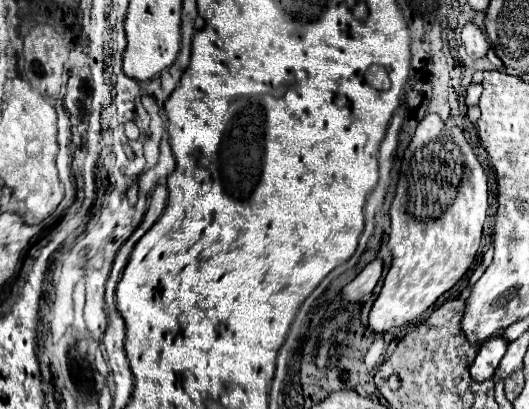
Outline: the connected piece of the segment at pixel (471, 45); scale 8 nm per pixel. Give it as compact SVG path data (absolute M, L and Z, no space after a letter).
M468 22L462 28L462 42L464 42L466 52L471 54L473 58L482 58L482 56L486 56L488 53L491 46L486 38L485 33L476 24L472 24L472 22Z

